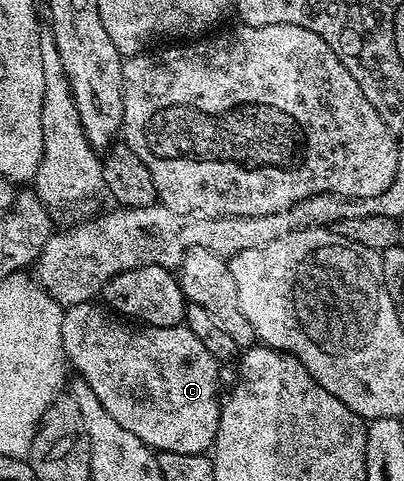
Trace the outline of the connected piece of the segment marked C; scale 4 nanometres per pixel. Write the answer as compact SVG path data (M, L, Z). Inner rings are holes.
M92 301L79 303L65 310L63 348L68 365L72 369L74 366L76 373L91 386L99 404L103 404L127 432L135 432L143 444L157 452L166 450L184 454L204 454L212 447L217 439L222 404L219 394L217 398L219 363L186 325L130 324L114 316L104 305Z

